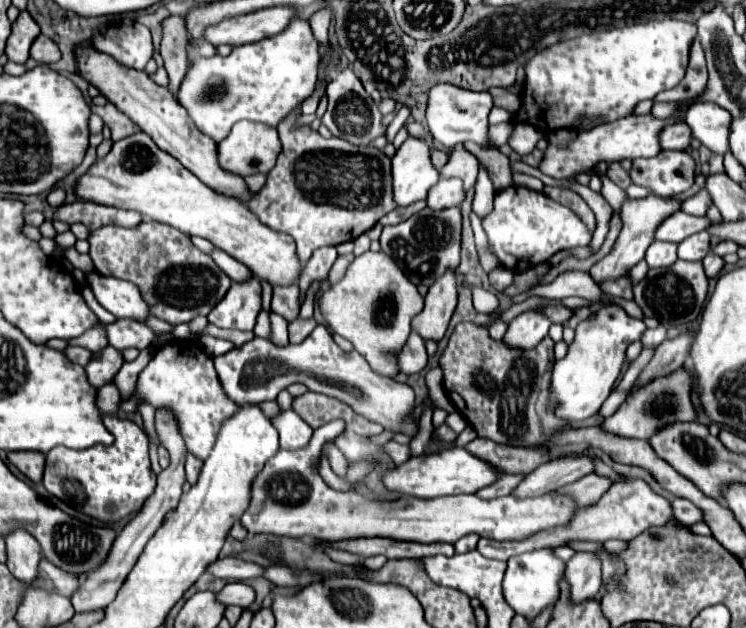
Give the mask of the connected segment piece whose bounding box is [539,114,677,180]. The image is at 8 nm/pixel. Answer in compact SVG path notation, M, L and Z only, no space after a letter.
M643 114L643 116L627 116L609 124L595 126L589 132L581 132L577 140L573 140L567 148L559 148L549 144L545 150L545 158L539 166L539 170L545 176L551 176L555 180L571 178L575 172L581 170L591 170L599 162L617 162L623 158L651 158L661 152L659 144L659 134L663 128L675 124L675 118L655 118L653 114Z

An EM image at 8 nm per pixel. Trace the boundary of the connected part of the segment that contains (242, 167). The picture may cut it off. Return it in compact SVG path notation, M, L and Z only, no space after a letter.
M251 120L237 122L231 128L229 136L219 142L221 166L229 172L235 172L235 174L243 176L243 178L251 176L251 174L257 174L257 172L267 174L273 168L279 152L281 152L281 142L279 142L277 130L271 128L271 126L265 126L261 122L251 122Z

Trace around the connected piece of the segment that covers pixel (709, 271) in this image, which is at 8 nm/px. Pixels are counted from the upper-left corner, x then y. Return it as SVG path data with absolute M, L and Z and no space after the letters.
M707 254L707 256L703 258L703 266L705 266L705 274L707 274L709 278L715 278L715 276L719 276L719 272L725 268L725 260L723 260L721 256L717 256L717 254Z

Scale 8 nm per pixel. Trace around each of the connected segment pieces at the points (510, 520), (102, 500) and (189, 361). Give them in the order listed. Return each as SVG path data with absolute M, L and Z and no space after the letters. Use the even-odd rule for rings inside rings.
M333 420L313 431L307 446L299 450L279 450L271 462L265 464L251 488L251 504L241 516L241 524L249 534L273 532L289 538L309 536L311 540L341 542L353 538L393 538L409 542L455 542L465 534L479 534L493 540L521 540L533 532L567 524L577 512L571 498L549 492L539 498L517 500L503 496L495 500L481 500L475 494L459 494L445 498L421 500L403 496L399 502L377 504L353 490L339 492L329 488L323 478L315 472L315 464L321 456L321 448L327 440L333 440L343 432L343 420ZM311 486L311 494L309 494Z
M109 414L103 418L107 430L115 436L115 442L109 448L93 446L89 450L71 450L65 446L53 448L47 454L43 486L49 494L91 518L117 522L143 508L145 500L155 490L155 478L149 462L147 434L131 420L121 420Z
M169 342L163 348L159 348L153 360L139 374L137 390L133 398L121 402L121 410L135 412L139 398L151 402L155 408L165 406L177 412L177 420L181 424L181 434L185 438L185 444L189 452L199 460L207 460L223 420L227 420L239 410L239 404L233 404L233 400L225 394L219 376L213 368L213 358L207 356L193 342Z

